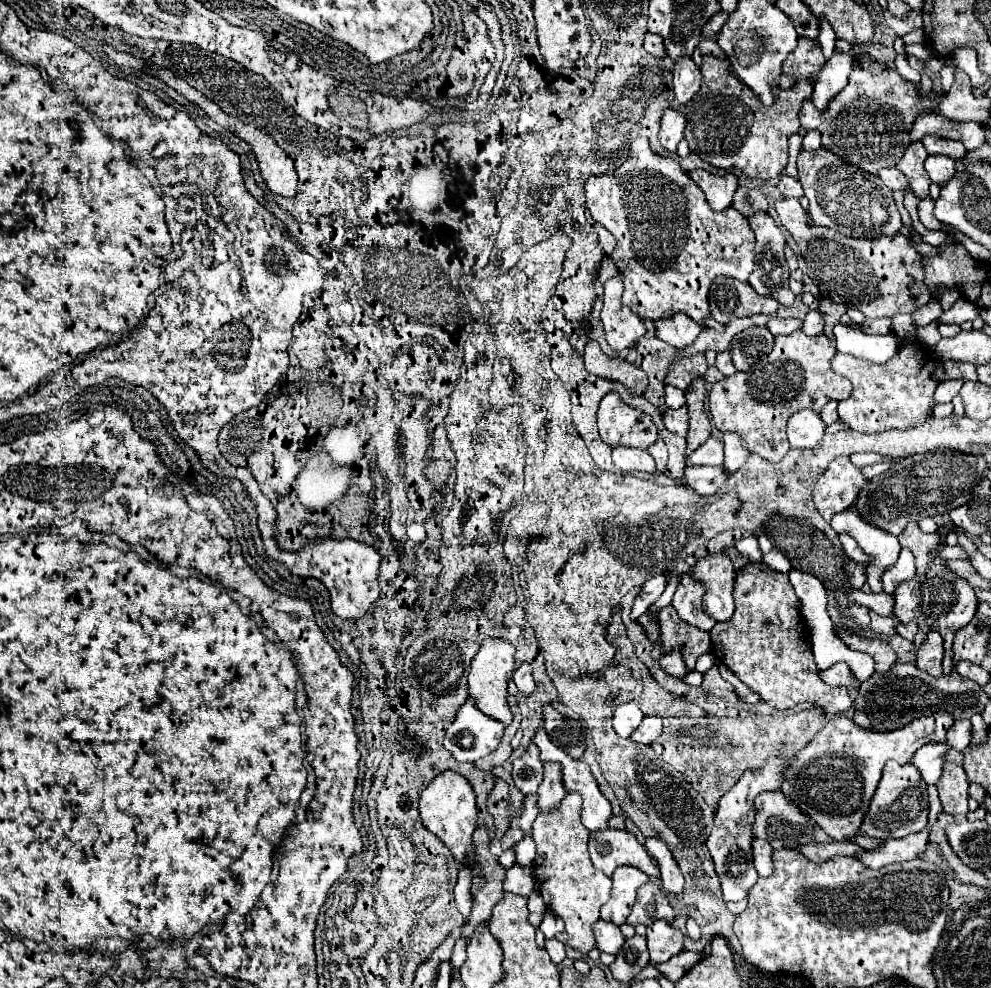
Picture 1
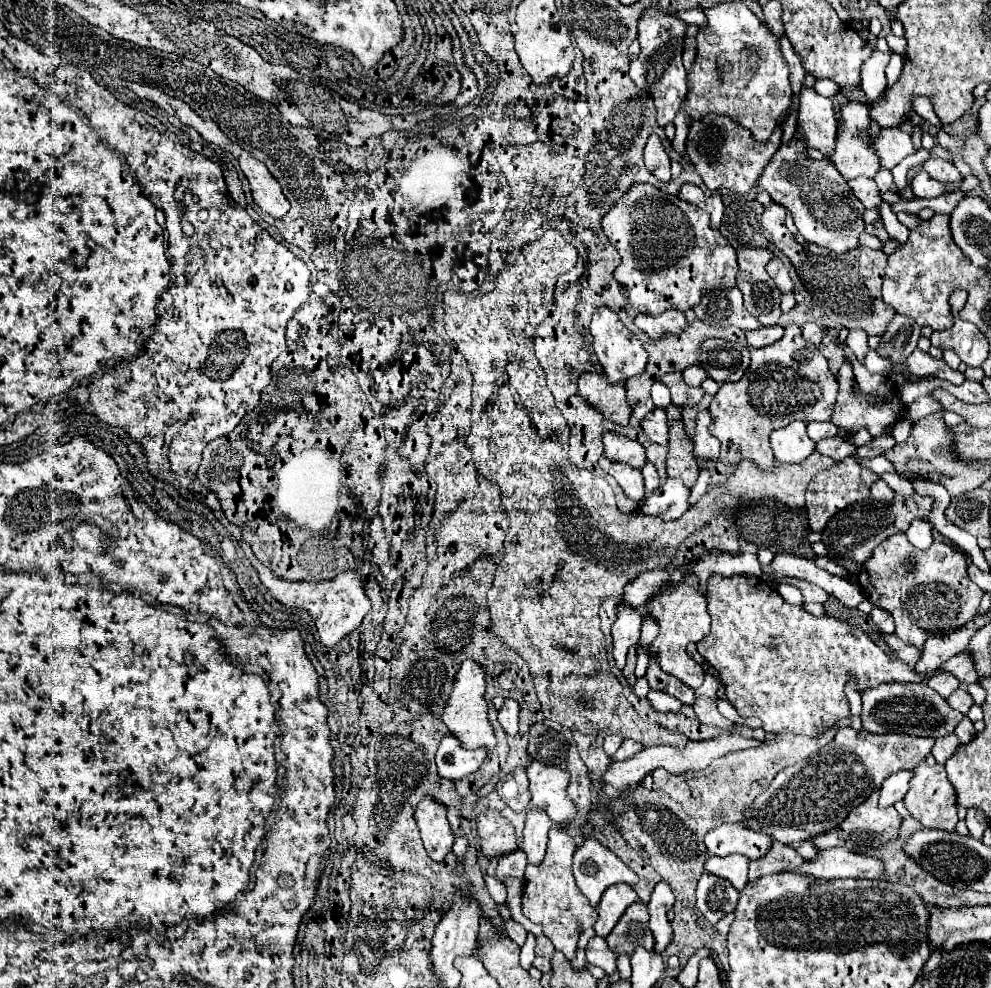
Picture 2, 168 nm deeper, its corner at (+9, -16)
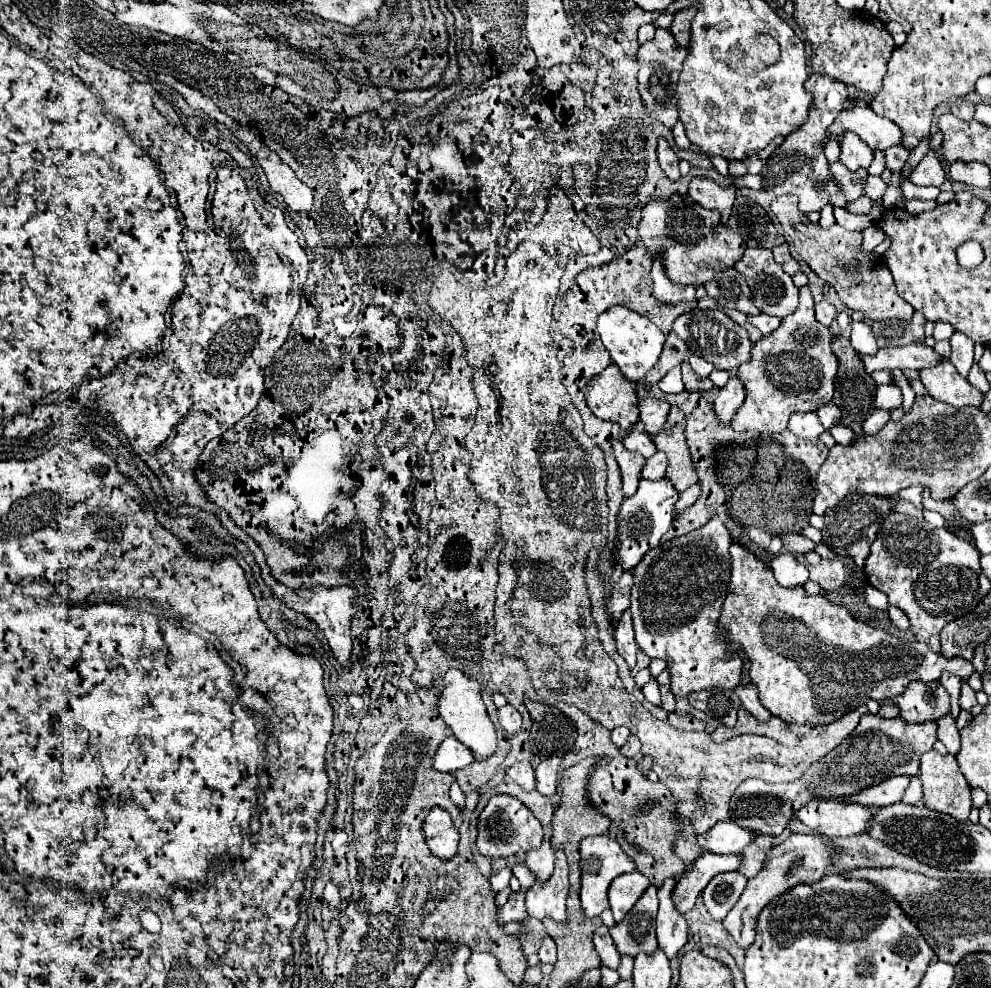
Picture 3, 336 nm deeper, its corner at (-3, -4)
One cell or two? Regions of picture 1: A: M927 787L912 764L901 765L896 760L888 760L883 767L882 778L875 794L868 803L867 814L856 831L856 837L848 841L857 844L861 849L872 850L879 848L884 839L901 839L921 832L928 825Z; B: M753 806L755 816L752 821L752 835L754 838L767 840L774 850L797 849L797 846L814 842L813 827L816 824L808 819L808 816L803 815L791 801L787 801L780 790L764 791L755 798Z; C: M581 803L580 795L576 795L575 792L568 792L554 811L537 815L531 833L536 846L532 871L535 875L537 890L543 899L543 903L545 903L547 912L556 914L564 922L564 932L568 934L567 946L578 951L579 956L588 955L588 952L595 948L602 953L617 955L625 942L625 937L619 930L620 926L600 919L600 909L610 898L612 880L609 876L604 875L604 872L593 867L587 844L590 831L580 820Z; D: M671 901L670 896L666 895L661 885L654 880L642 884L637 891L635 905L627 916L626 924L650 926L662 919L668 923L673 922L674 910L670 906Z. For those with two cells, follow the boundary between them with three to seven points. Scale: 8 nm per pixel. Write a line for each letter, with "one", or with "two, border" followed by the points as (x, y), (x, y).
A: two, border (856, 836), (870, 835), (883, 839)
B: one
C: two, border (600, 919), (591, 927), (597, 947)
D: one

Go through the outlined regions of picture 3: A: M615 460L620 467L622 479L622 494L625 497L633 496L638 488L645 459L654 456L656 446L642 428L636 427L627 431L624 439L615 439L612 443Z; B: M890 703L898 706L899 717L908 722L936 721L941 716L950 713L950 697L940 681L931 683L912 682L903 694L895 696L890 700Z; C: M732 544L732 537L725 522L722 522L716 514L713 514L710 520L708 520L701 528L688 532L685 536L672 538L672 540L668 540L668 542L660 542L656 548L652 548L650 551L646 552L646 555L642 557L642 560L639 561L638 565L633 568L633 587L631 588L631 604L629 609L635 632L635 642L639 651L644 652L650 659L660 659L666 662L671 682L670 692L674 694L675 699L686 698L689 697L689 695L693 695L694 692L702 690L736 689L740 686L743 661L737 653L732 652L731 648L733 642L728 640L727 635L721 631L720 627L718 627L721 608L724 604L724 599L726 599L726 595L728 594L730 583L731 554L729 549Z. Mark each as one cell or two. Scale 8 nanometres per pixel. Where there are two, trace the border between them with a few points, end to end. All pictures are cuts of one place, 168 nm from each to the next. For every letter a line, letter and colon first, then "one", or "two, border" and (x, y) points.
A: two, border (622, 440), (622, 443), (630, 451), (637, 452), (645, 458)
B: one
C: one

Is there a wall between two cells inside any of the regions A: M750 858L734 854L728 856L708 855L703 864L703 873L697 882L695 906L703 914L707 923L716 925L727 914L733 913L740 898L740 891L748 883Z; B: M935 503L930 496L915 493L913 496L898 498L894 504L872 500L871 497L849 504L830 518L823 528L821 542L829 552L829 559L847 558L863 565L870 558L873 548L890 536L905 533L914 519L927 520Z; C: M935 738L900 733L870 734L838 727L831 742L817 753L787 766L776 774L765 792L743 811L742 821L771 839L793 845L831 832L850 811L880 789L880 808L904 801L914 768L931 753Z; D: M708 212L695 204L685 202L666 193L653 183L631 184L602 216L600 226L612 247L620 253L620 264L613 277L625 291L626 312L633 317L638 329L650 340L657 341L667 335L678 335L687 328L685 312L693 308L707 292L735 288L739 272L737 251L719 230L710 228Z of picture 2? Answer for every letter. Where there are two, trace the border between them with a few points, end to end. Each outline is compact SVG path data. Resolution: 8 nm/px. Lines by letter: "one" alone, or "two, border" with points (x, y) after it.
A: two, border (703, 871), (727, 879), (739, 891)
B: one
C: two, border (912, 771), (909, 769), (896, 771), (880, 785), (880, 788)
D: two, border (683, 314), (677, 308), (670, 308), (657, 315), (643, 313), (633, 317)

